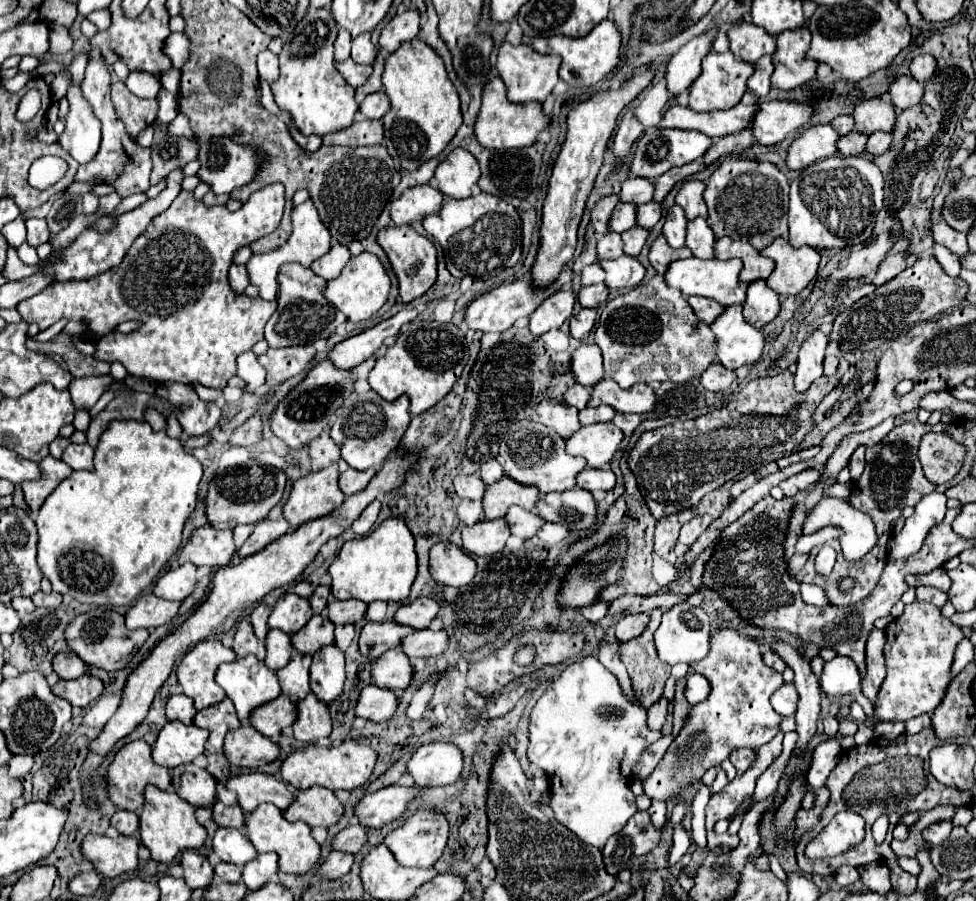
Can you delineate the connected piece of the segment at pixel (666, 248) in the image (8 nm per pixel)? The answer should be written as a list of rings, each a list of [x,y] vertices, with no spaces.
[[[662,235],[652,243],[652,249],[650,249],[650,255],[648,255],[652,267],[654,267],[658,273],[662,273],[662,275],[666,273],[666,269],[668,269],[668,265],[670,265],[672,261],[688,259],[688,257],[692,257],[692,251],[690,251],[688,247],[684,247],[684,249],[672,249]]]

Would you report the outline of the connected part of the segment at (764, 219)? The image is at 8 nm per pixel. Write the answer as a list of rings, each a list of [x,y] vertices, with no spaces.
[[[726,157],[722,161],[722,165],[708,179],[708,189],[704,193],[704,201],[708,205],[708,225],[712,227],[716,237],[728,235],[738,241],[748,241],[752,247],[762,251],[776,237],[788,235],[788,179],[772,163],[754,161],[748,157]]]

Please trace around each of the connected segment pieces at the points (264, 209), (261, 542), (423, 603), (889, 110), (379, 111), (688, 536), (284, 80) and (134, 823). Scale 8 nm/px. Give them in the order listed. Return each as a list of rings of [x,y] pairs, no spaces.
[[[268,185],[256,191],[242,209],[230,213],[226,207],[208,207],[194,197],[192,191],[180,191],[168,211],[156,215],[148,229],[132,243],[122,263],[86,281],[52,283],[38,295],[20,301],[16,307],[24,321],[38,323],[40,329],[48,329],[56,319],[78,321],[88,327],[94,339],[112,333],[116,325],[138,319],[142,321],[140,333],[128,333],[126,345],[118,345],[118,361],[134,377],[144,377],[156,383],[198,381],[206,387],[224,389],[228,379],[236,373],[236,357],[248,351],[254,343],[262,341],[264,325],[276,311],[276,301],[252,299],[248,295],[236,295],[228,285],[228,267],[234,263],[234,253],[250,245],[252,241],[272,233],[284,213],[284,185]]]
[[[284,517],[276,519],[276,521],[270,521],[270,519],[264,519],[260,523],[254,525],[254,533],[248,537],[248,541],[238,549],[238,557],[240,559],[246,559],[258,551],[262,551],[266,545],[274,543],[276,539],[280,539],[282,535],[288,533],[288,523],[284,521]]]
[[[428,597],[414,599],[410,603],[404,603],[398,611],[394,621],[400,625],[410,625],[414,629],[428,629],[430,621],[438,615],[438,603]]]
[[[874,97],[858,103],[852,117],[856,121],[856,129],[864,135],[872,135],[874,131],[892,133],[896,125],[896,109],[890,103],[890,99],[882,99],[882,97]]]
[[[386,91],[366,95],[366,99],[360,103],[360,111],[368,119],[382,119],[390,111],[390,107],[392,107],[392,103],[390,103],[390,97],[386,95]]]
[[[704,515],[704,517],[694,517],[692,521],[688,521],[688,523],[682,527],[678,543],[684,543],[686,547],[690,547],[690,545],[708,529],[710,523],[712,523],[712,517],[708,517],[708,515]]]
[[[310,7],[306,17],[296,27],[296,31],[292,31],[290,39],[284,43],[284,49],[280,53],[278,81],[272,85],[272,89],[266,81],[260,81],[262,107],[270,115],[280,115],[280,109],[288,111],[292,121],[304,135],[310,135],[310,133],[326,135],[326,133],[348,129],[354,123],[354,115],[358,111],[354,89],[342,79],[334,63],[332,45],[336,41],[338,29],[340,27],[332,17],[330,9]]]
[[[116,811],[110,819],[110,825],[114,829],[118,829],[122,835],[134,835],[138,831],[138,815],[130,813],[130,811]]]

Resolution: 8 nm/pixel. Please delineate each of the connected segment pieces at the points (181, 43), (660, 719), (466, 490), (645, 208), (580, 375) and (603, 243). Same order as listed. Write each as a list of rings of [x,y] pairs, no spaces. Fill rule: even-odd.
[[[172,33],[166,43],[164,43],[164,53],[170,57],[172,65],[176,67],[176,71],[182,71],[184,63],[188,61],[188,55],[190,55],[190,39],[184,37],[184,33]]]
[[[662,695],[660,701],[656,701],[650,709],[648,709],[648,727],[650,729],[662,729],[664,721],[668,715],[668,699]]]
[[[478,473],[474,475],[460,475],[454,479],[454,489],[460,499],[472,499],[472,501],[482,501],[486,493],[486,485],[480,479]]]
[[[650,201],[644,205],[638,205],[638,225],[652,229],[660,221],[660,217],[662,217],[662,205],[660,203]]]
[[[582,345],[572,353],[572,373],[574,379],[584,387],[594,387],[604,379],[602,353],[598,345]]]
[[[608,233],[598,241],[598,257],[600,259],[616,259],[622,251],[622,239],[618,233]]]

